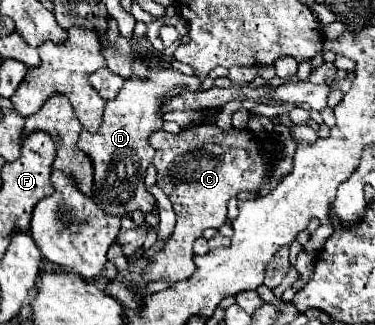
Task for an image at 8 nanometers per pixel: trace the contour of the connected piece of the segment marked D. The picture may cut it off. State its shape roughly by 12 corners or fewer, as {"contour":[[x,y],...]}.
{"contour":[[150,68],[106,102],[78,148],[94,166],[92,200],[110,216],[150,214],[144,188],[174,88],[198,76]]}

